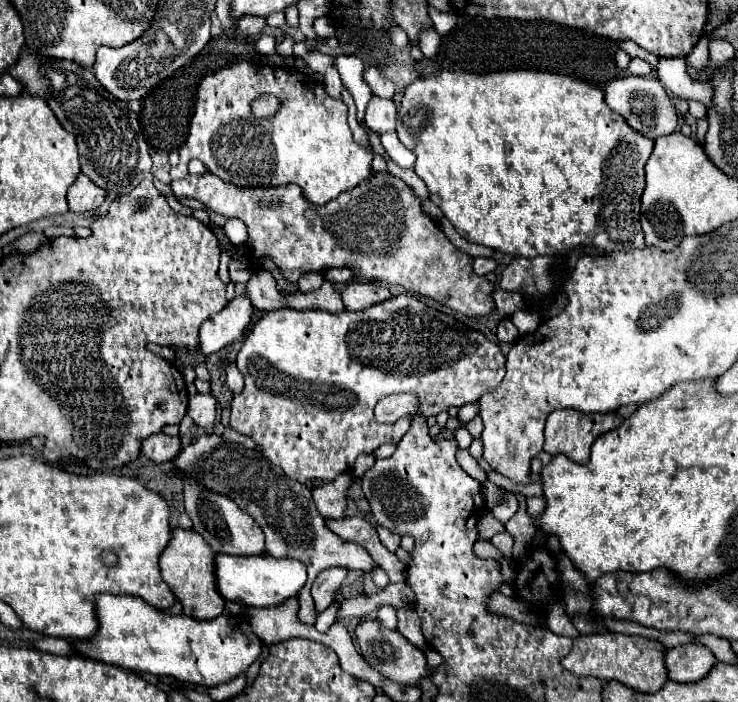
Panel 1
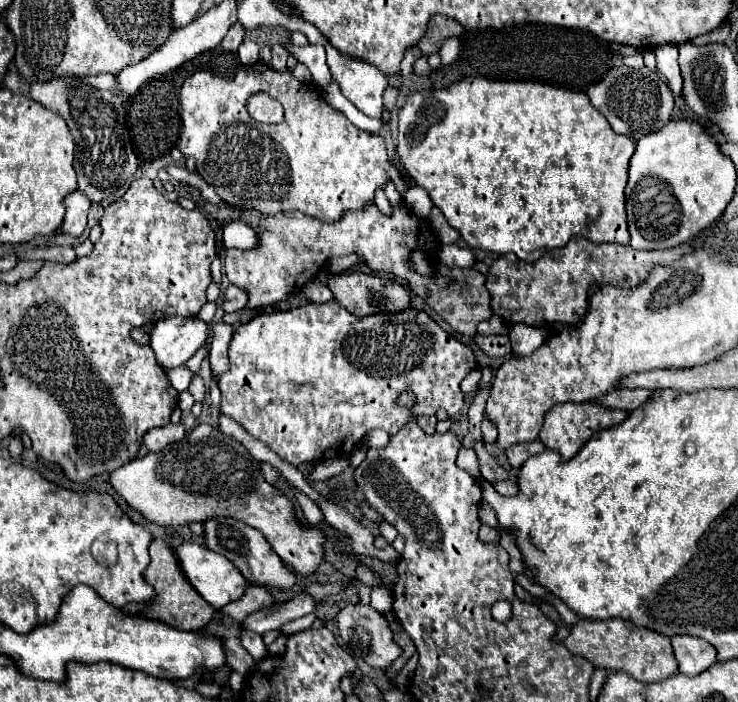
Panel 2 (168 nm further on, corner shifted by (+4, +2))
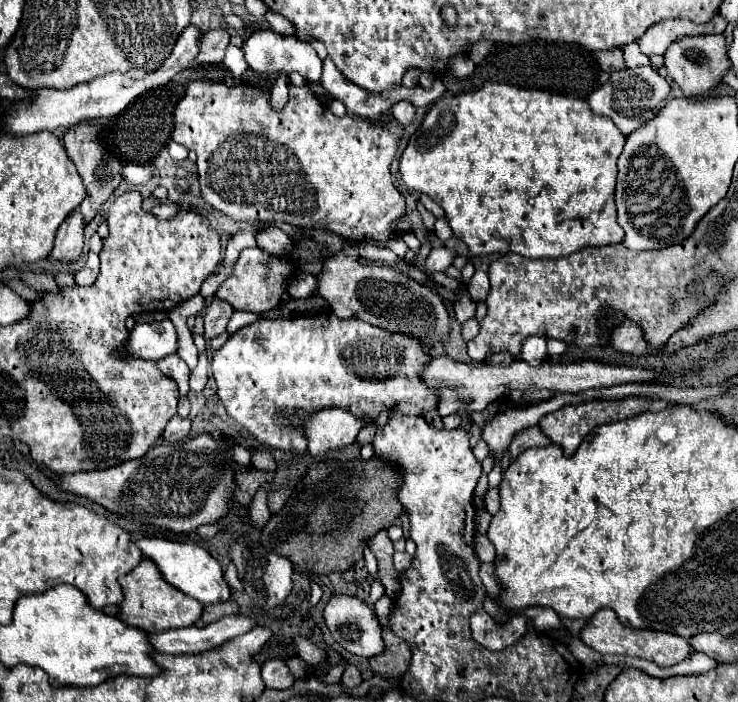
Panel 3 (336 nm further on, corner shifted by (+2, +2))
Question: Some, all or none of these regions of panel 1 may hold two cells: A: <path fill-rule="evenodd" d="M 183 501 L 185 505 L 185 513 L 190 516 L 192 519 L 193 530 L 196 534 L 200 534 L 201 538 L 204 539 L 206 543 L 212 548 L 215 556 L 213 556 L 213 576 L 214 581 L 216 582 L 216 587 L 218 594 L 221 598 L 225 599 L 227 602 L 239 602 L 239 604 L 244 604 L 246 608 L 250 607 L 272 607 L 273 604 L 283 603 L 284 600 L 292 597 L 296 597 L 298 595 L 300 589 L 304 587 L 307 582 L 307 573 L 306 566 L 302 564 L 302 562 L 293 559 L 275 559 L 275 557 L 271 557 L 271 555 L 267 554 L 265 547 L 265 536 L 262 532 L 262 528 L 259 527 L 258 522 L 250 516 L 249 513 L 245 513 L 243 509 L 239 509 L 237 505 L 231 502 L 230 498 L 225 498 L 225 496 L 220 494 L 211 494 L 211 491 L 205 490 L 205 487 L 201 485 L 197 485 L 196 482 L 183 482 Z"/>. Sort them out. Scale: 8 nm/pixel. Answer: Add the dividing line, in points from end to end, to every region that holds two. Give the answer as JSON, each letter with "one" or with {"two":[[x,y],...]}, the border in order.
{"A":{"two":[[215,554],[217,552],[246,556],[266,554]]}}

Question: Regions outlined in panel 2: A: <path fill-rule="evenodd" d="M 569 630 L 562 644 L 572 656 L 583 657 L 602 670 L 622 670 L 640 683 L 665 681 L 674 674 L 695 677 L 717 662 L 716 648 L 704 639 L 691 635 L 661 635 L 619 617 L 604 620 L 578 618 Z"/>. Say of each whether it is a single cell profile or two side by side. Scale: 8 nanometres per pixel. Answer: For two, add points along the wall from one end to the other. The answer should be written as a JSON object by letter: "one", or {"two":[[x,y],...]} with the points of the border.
{"A":{"two":[[669,636],[673,657],[676,661],[677,673]]}}

